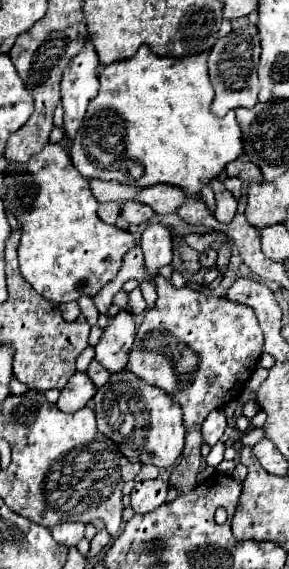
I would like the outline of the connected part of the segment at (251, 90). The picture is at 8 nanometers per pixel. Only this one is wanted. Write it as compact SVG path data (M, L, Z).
M244 24L242 28L234 28L228 36L220 38L210 56L208 56L208 68L210 68L210 82L214 84L216 98L212 102L212 112L216 116L226 116L228 110L234 108L254 108L256 106L256 94L258 94L258 60L260 60L260 36L256 24Z

